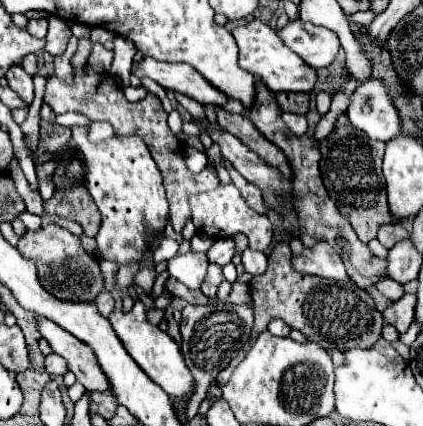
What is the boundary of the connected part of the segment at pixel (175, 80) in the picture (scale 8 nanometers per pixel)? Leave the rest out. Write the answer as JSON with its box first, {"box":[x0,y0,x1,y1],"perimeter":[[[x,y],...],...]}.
{"box":[132,57,228,105],"perimeter":[[[144,57],[138,65],[132,67],[136,77],[150,77],[168,91],[180,91],[196,101],[208,101],[222,105],[228,97],[222,95],[216,87],[206,83],[206,79],[184,63],[164,63],[152,57]]]}

